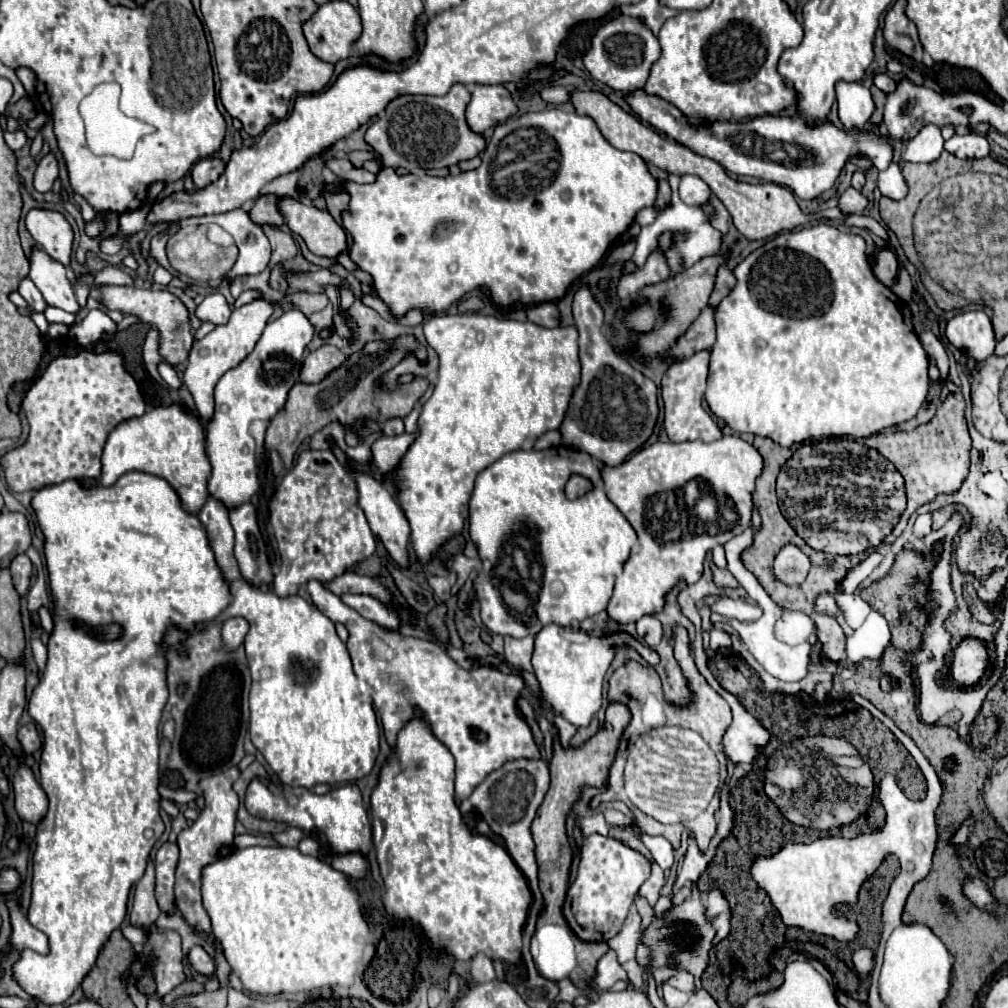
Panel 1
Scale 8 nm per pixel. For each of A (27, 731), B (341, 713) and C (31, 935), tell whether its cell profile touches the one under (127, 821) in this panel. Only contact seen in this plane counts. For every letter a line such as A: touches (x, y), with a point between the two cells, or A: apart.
A: touches (41, 733)
B: touches (217, 566)
C: touches (41, 932)

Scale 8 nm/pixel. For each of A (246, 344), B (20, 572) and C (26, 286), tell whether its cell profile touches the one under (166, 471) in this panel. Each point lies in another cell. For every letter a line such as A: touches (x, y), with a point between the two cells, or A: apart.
A: touches (199, 417)
B: apart
C: apart

